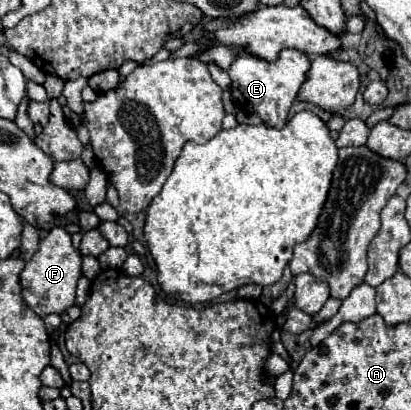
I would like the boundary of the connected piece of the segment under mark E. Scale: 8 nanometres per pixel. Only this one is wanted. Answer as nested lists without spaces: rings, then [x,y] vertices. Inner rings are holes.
[[[283,49],[279,53],[277,61],[273,61],[273,63],[267,63],[253,55],[241,53],[235,57],[231,67],[227,69],[227,73],[231,77],[229,89],[231,89],[233,99],[239,109],[261,117],[271,127],[283,127],[287,121],[289,107],[295,103],[297,91],[299,91],[301,83],[305,81],[307,69],[309,69],[309,59],[305,53],[301,53],[297,49]]]

